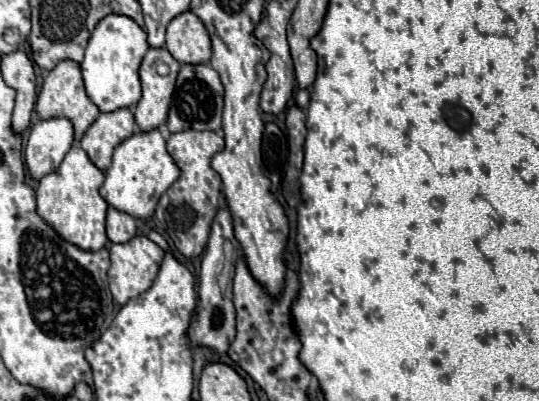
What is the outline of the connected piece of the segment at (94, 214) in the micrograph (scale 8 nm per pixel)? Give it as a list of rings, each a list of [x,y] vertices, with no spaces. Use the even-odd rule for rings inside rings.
[[[71,147],[57,171],[41,177],[37,187],[37,213],[69,243],[75,243],[87,251],[99,251],[107,247],[109,239],[105,233],[107,201],[99,195],[99,187],[105,175],[81,147]]]

